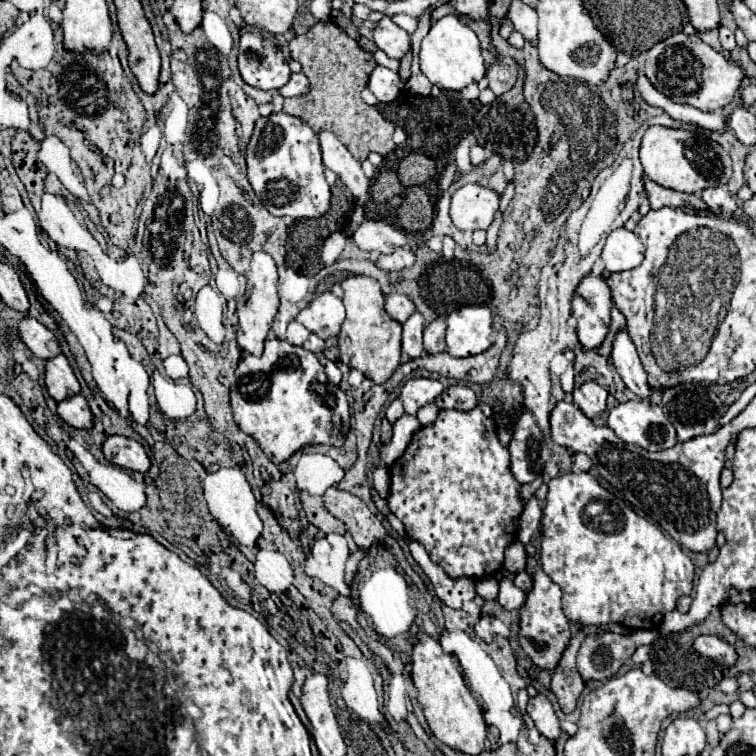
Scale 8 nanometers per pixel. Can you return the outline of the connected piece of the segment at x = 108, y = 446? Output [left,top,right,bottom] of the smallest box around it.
[104,435,150,473]

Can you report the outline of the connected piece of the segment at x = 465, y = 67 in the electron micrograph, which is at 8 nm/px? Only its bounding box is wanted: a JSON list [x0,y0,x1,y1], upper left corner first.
[420,15,486,91]

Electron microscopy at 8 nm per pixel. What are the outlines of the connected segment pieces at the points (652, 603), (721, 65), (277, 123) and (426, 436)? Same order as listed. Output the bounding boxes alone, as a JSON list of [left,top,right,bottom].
[[540,473,694,629],[644,33,744,111],[246,113,330,219],[386,409,524,581]]

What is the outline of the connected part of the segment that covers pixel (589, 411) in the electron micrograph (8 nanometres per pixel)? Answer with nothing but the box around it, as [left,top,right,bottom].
[574,381,606,419]

